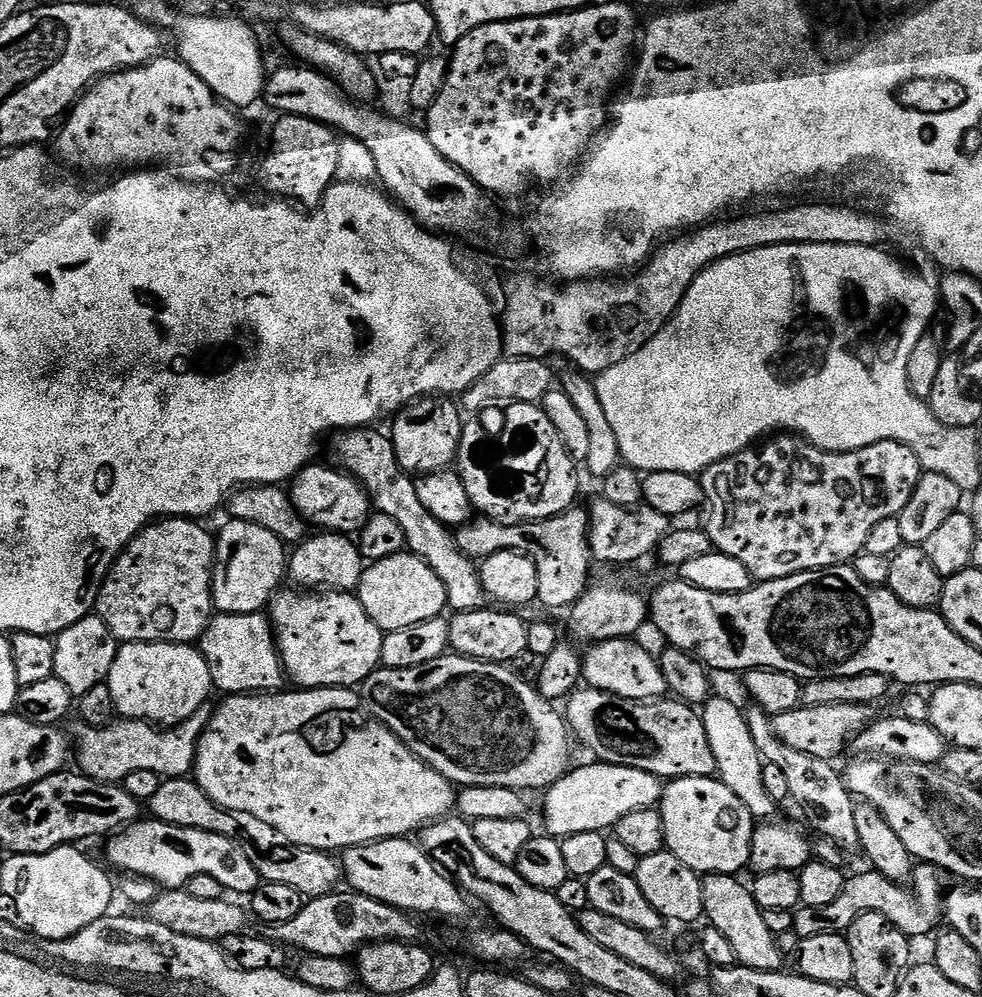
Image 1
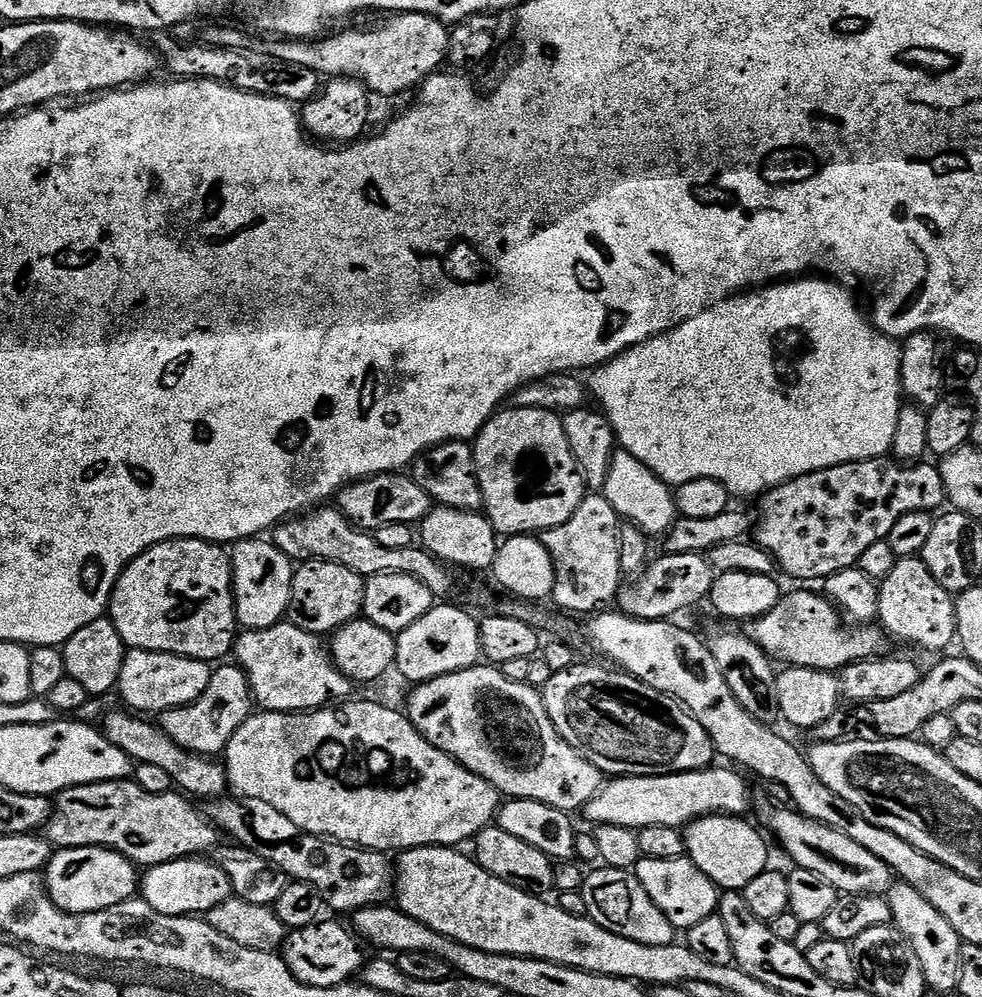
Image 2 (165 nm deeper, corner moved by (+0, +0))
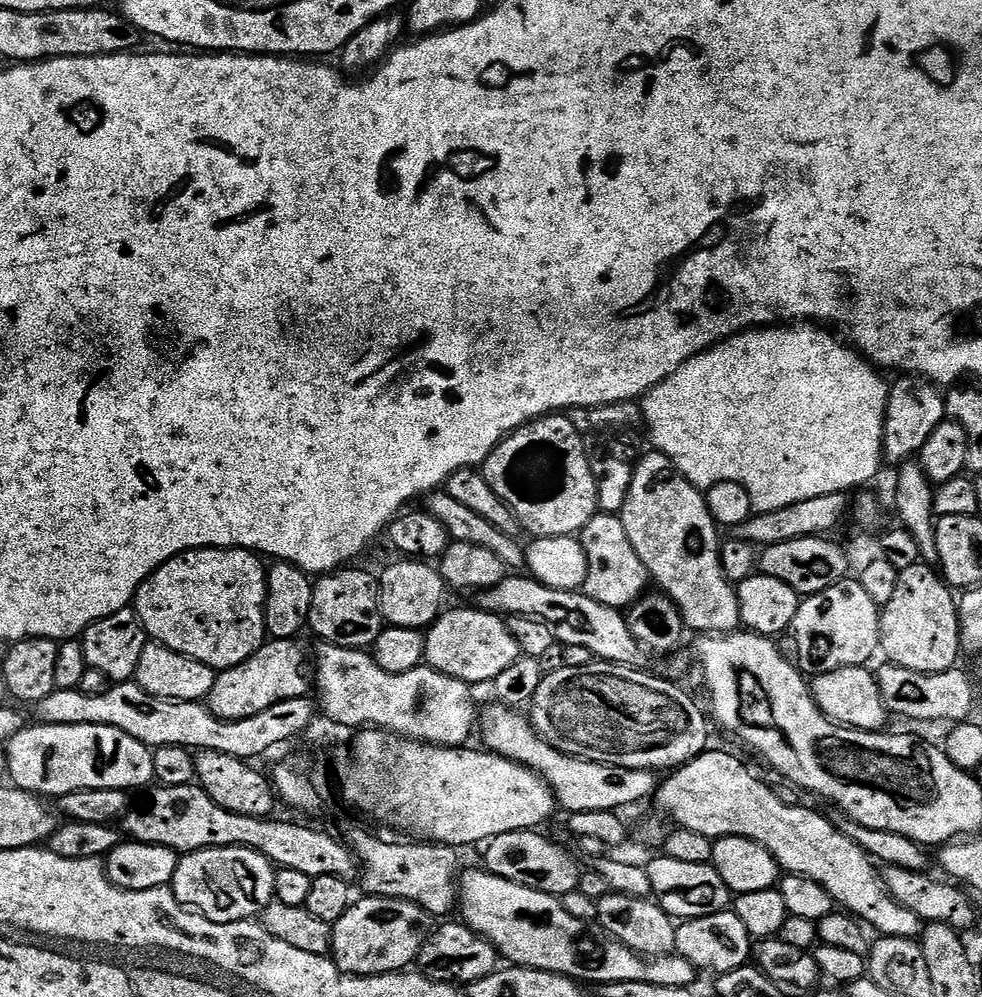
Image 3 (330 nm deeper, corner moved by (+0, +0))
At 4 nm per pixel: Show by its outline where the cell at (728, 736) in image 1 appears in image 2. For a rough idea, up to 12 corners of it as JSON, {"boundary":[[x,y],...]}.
{"boundary":[[768,806],[791,863],[840,894],[887,897],[892,867],[854,838]]}

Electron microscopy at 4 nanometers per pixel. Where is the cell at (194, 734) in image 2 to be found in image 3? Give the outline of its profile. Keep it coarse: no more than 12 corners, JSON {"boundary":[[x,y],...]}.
{"boundary":[[269,639],[217,675],[219,720],[245,720],[308,696],[310,660],[295,639]]}

